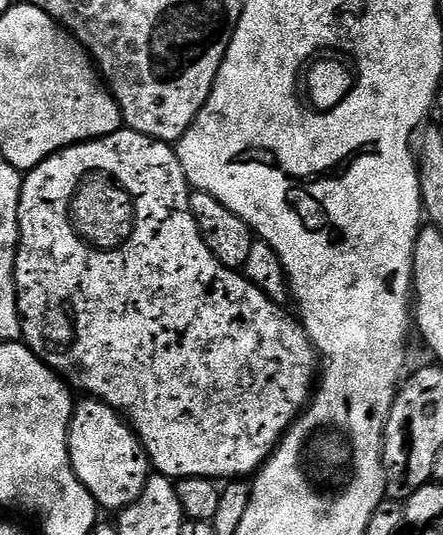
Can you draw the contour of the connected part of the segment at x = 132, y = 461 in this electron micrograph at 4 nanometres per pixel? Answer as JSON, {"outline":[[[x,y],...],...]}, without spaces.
{"outline":[[[87,397],[74,408],[68,432],[70,463],[76,476],[88,488],[103,511],[117,512],[140,500],[152,467],[141,440],[134,433],[129,421],[106,402]]]}

